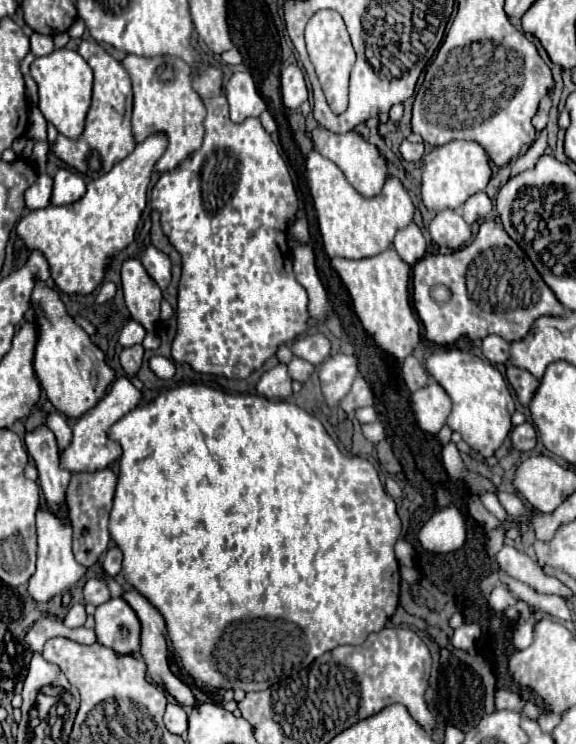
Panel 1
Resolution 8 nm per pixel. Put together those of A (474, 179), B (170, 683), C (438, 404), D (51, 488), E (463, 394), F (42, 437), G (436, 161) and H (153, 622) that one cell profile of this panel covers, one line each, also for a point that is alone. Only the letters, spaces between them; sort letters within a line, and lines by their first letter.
A G
B H
C
D F
E

